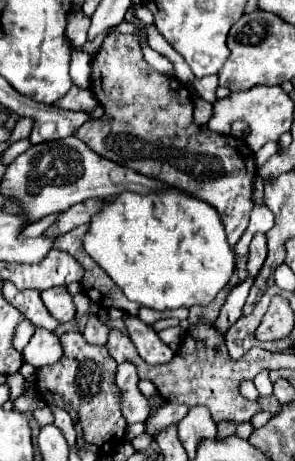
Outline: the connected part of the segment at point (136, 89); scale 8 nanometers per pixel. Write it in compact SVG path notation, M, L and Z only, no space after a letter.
M110 35L102 49L92 59L92 91L100 105L104 107L106 119L92 121L82 125L74 135L80 137L94 153L100 157L106 157L118 165L130 167L138 173L144 173L148 177L160 179L168 185L174 185L188 195L210 203L222 219L222 225L228 235L230 247L234 247L240 237L244 235L250 211L254 207L250 193L252 193L252 151L248 145L240 139L234 139L230 135L218 135L210 131L202 131L194 119L192 119L192 97L190 91L182 81L170 75L162 75L156 69L152 69L142 55L140 43L136 37L130 35Z

